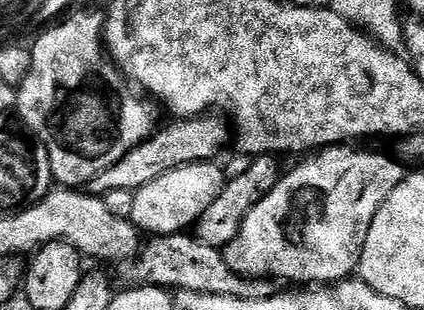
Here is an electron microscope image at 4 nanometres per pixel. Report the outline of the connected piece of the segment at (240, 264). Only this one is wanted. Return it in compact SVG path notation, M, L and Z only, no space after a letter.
M335 145L319 150L307 158L310 160L306 163L306 179L310 182L310 191L314 195L301 195L298 191L282 192L283 188L281 186L273 187L250 210L248 217L244 217L244 225L240 225L240 233L236 233L234 240L225 247L224 254L228 261L228 269L236 269L236 273L246 276L247 279L269 279L271 281L287 279L290 282L287 284L290 285L329 285L331 283L340 283L343 279L351 278L357 272L360 265L360 257L364 253L364 241L368 241L368 229L372 229L372 217L376 217L380 205L384 205L384 201L388 201L392 189L396 189L396 185L400 185L400 181L404 181L408 174L407 168L393 154L390 156L385 155L382 151L357 151L354 147L357 146Z

